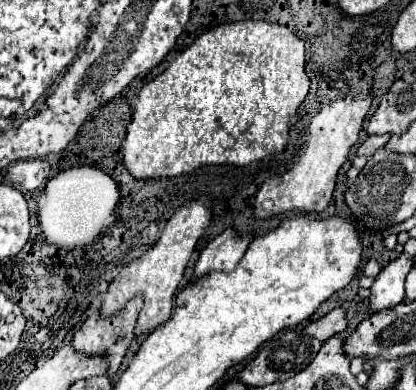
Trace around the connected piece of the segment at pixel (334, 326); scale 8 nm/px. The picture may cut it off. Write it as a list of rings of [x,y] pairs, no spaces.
[[[335,308],[331,310],[329,314],[325,314],[323,318],[315,320],[315,322],[309,322],[305,326],[305,332],[321,342],[325,342],[327,338],[331,338],[335,332],[343,332],[347,328],[347,320],[345,320],[345,314],[341,308]]]

